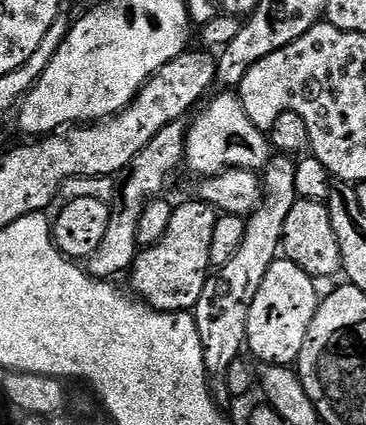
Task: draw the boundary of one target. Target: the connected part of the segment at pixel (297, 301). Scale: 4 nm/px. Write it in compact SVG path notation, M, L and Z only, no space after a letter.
M279 257L264 272L264 280L260 284L260 292L256 292L256 300L252 300L252 308L248 308L246 321L245 345L259 358L259 363L268 366L294 366L306 343L308 328L312 324L312 316L316 316L320 293L315 279L301 270L295 262Z

